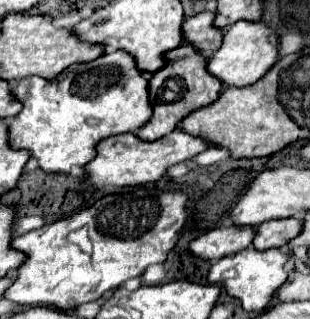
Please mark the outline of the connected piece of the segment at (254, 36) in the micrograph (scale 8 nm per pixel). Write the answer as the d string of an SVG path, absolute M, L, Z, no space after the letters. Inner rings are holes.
M237 21L231 25L223 35L223 45L219 51L209 59L207 69L217 79L223 81L223 85L229 87L245 87L255 81L259 81L277 61L279 61L279 37L277 33L263 21Z

